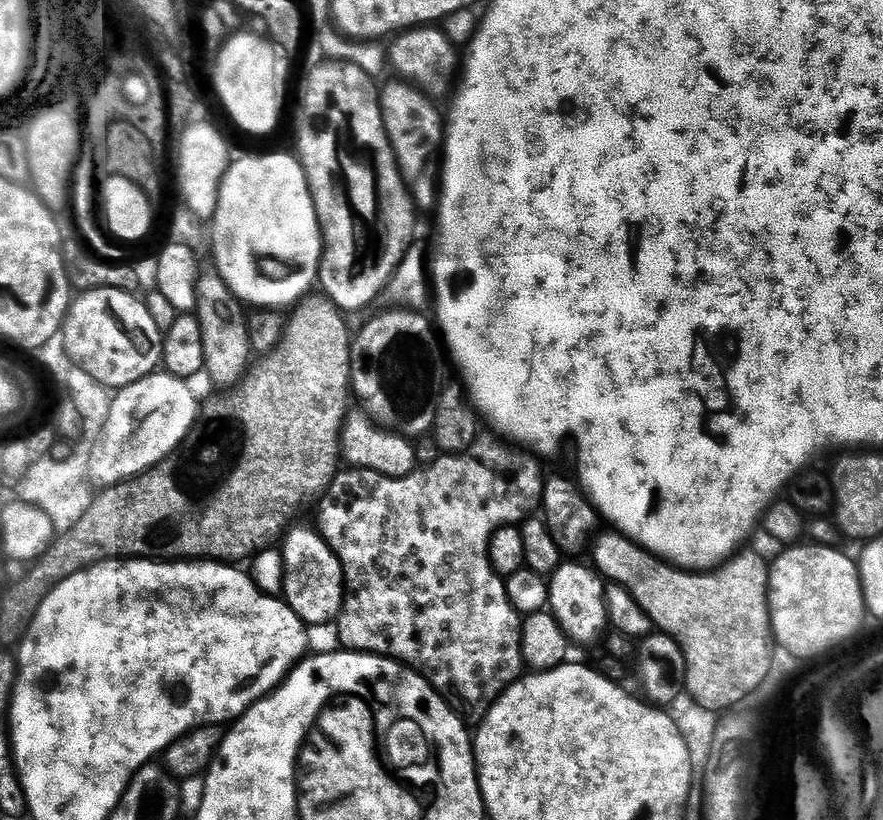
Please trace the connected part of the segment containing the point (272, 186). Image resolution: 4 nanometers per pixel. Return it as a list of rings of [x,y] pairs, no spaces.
[[[295,155],[233,159],[220,184],[214,220],[220,223],[216,228],[215,269],[238,301],[254,304],[257,309],[284,310],[299,304],[313,291],[323,258],[323,234],[307,174]]]

